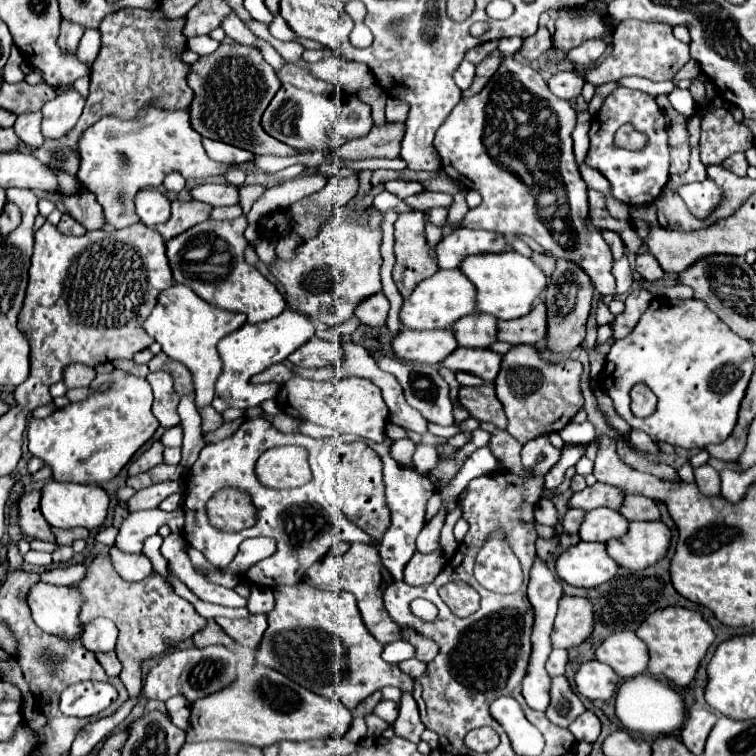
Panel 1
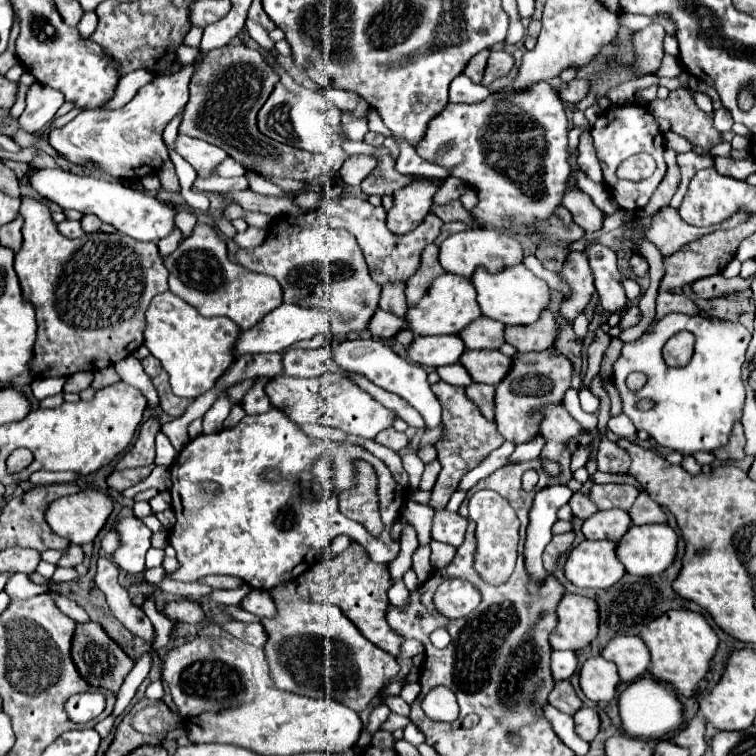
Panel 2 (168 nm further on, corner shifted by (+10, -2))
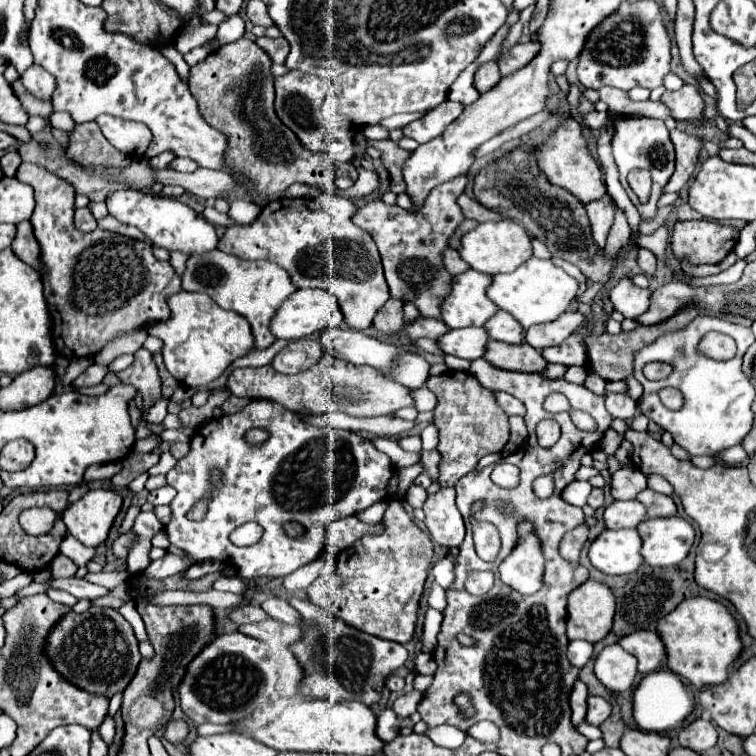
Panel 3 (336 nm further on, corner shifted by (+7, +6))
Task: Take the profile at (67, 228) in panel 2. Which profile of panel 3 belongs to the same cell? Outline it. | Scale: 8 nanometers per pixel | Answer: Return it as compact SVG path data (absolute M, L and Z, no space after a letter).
M79 208L79 210L75 210L75 226L77 226L77 230L81 230L81 232L91 232L91 230L97 228L97 222L95 222L93 214L89 212L89 208Z

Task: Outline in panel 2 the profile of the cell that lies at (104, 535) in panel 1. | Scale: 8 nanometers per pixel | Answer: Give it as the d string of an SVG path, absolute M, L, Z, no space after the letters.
M115 529L110 530L101 540L101 549L108 556L111 556L119 545L119 534Z

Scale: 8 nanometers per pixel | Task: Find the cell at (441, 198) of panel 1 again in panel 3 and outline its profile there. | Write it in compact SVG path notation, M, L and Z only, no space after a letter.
M461 194L461 196L457 198L457 204L461 206L461 212L463 212L465 218L473 218L473 220L477 220L477 222L487 222L487 220L499 220L499 218L501 218L497 212L487 210L487 208L481 206L477 200L473 200L473 198L465 196L465 194Z

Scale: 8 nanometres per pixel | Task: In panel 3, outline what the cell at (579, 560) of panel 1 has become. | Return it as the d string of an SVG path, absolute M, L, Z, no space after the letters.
M603 530L589 546L589 562L603 574L631 574L643 564L637 530Z

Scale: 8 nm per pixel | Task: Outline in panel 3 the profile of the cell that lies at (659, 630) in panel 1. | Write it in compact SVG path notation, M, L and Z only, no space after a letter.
M687 598L657 622L657 634L665 644L667 668L685 678L693 688L715 686L727 680L727 668L741 652L739 628L729 610L711 598Z

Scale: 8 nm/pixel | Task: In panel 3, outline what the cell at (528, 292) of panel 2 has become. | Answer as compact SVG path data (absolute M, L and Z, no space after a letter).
M535 256L509 274L495 274L493 282L487 288L489 300L497 304L501 310L509 312L525 330L533 324L553 322L555 318L559 318L567 310L569 302L575 298L575 292L577 292L575 278L557 268L551 260L539 260Z

